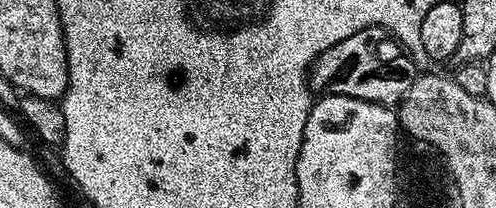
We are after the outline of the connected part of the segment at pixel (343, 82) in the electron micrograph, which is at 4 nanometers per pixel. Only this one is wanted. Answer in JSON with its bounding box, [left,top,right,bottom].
[308,26,418,107]

